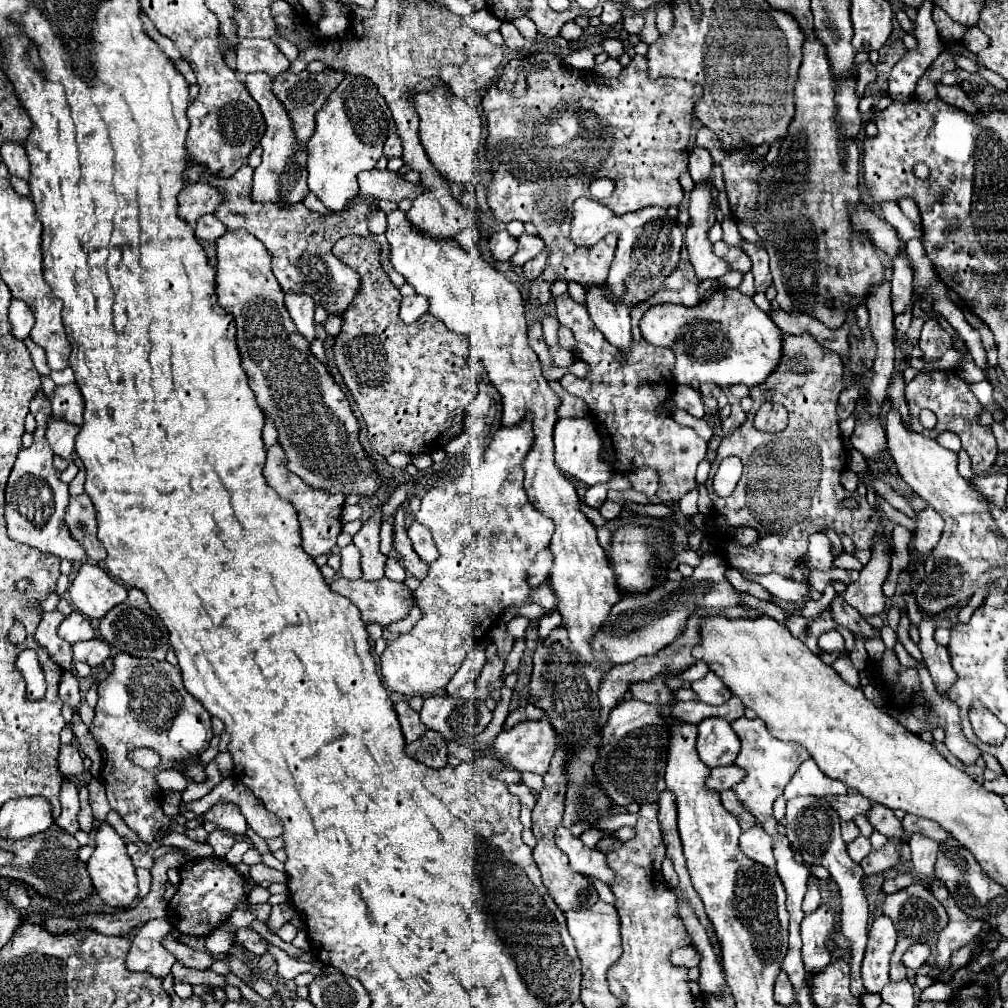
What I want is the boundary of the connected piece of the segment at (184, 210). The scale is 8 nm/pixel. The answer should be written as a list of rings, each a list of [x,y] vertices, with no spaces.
[[[191,182],[179,194],[179,216],[189,224],[197,222],[197,218],[215,212],[223,200],[225,194],[219,188],[207,182]]]

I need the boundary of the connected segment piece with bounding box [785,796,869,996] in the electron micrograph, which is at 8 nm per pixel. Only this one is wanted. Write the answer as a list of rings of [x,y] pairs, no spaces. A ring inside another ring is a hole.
[[[797,796],[787,800],[787,838],[791,842],[791,848],[801,854],[807,866],[823,866],[829,870],[831,880],[839,886],[841,892],[841,932],[851,942],[851,990],[855,996],[863,994],[863,982],[861,982],[861,960],[867,944],[867,920],[869,920],[869,908],[867,900],[861,888],[863,870],[857,862],[851,860],[847,854],[847,846],[841,838],[839,830],[839,814],[833,810],[833,804],[825,796]]]

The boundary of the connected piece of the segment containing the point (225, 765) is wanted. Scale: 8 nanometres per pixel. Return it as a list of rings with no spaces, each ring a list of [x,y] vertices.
[[[228,751],[219,752],[214,760],[224,777],[231,776],[233,774],[233,759]]]

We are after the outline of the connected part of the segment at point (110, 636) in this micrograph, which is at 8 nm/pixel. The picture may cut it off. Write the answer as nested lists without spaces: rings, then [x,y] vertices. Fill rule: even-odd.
[[[137,588],[129,590],[129,598],[121,604],[117,604],[115,608],[111,608],[105,618],[101,618],[99,622],[99,634],[101,638],[113,648],[113,650],[121,650],[127,652],[131,656],[143,656],[143,658],[155,658],[155,660],[165,660],[169,646],[169,632],[163,626],[161,618],[157,616],[157,612],[151,610],[145,594]]]

